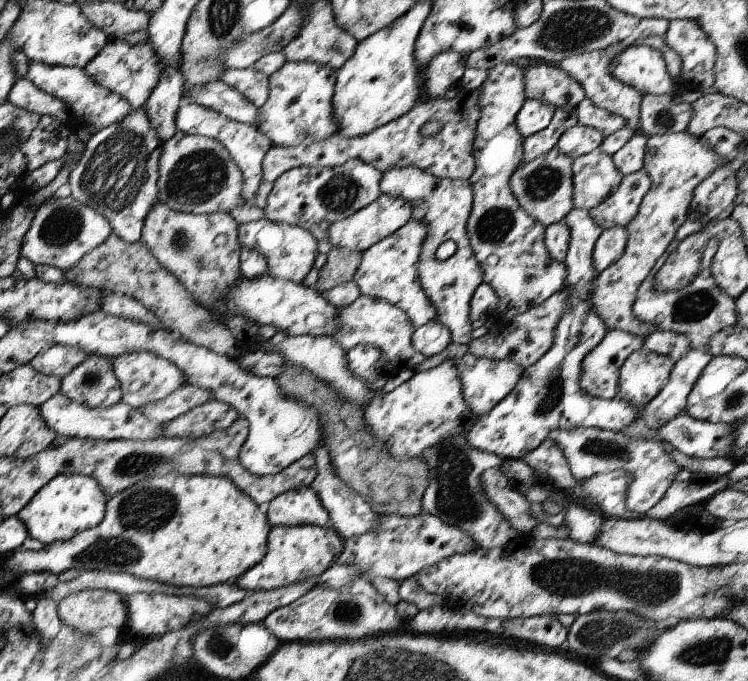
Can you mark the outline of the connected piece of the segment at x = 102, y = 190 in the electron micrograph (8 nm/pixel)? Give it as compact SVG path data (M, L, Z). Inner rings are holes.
M144 106L131 108L118 123L95 132L89 138L81 159L69 174L71 195L103 214L113 232L123 241L140 242L144 219L158 202L157 180L163 146L150 126Z

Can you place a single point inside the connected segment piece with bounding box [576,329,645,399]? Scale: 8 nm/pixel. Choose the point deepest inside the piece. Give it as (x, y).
(599, 376)

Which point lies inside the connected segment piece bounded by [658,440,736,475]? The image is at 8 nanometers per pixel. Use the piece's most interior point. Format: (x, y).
(713, 466)

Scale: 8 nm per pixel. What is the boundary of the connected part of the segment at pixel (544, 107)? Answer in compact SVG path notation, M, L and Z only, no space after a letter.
M526 99L516 115L516 126L522 138L544 130L552 120L557 108L538 99Z

